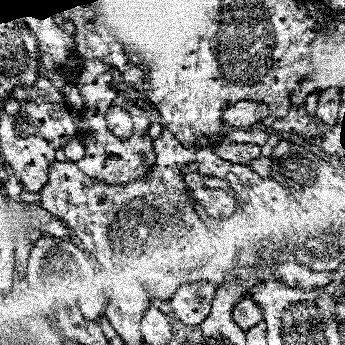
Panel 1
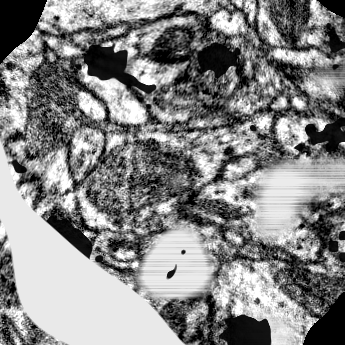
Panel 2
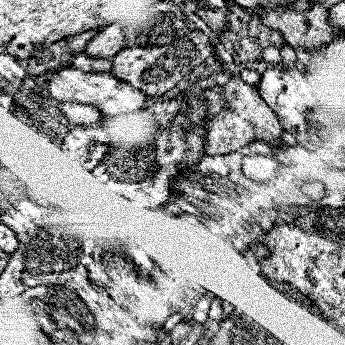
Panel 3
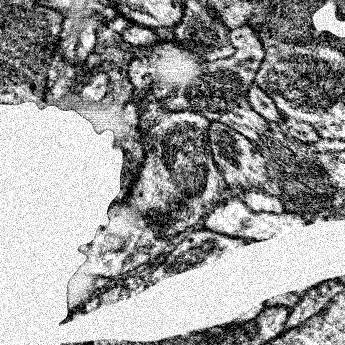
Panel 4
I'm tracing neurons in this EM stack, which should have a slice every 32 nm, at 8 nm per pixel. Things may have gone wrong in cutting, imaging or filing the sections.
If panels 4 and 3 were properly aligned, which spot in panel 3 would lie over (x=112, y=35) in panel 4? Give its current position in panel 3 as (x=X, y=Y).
(x=178, y=310)

